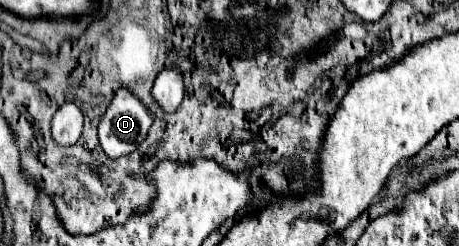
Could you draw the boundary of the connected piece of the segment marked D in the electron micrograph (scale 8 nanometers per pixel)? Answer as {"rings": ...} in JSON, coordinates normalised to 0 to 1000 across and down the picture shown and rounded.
{"rings":[[[259,358],[216,496],[216,577],[237,642],[290,618],[320,553],[333,472],[272,358]]]}

